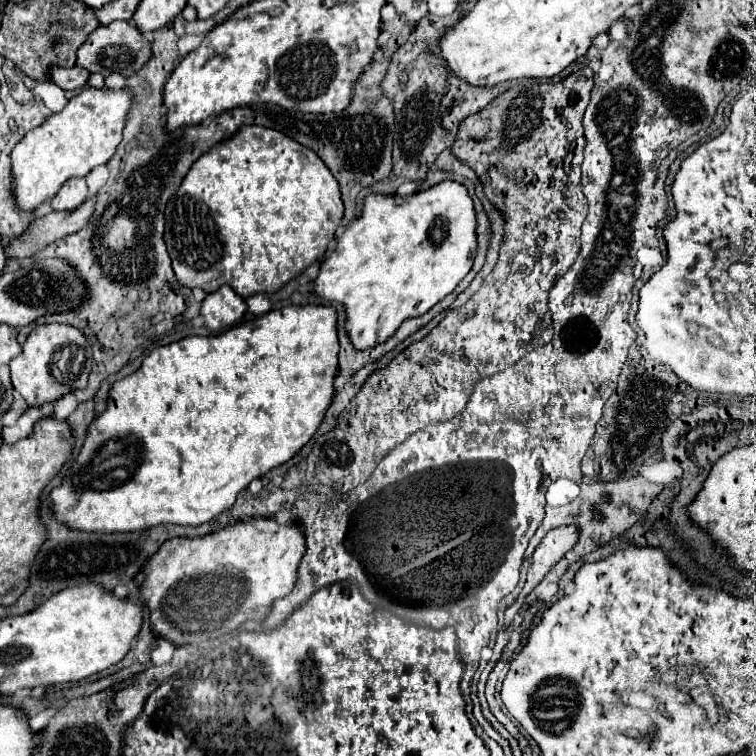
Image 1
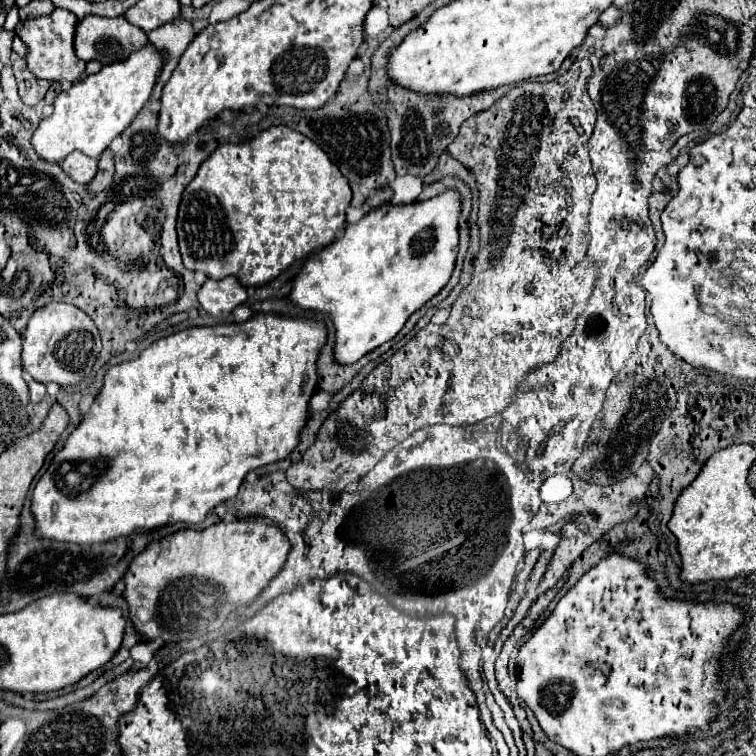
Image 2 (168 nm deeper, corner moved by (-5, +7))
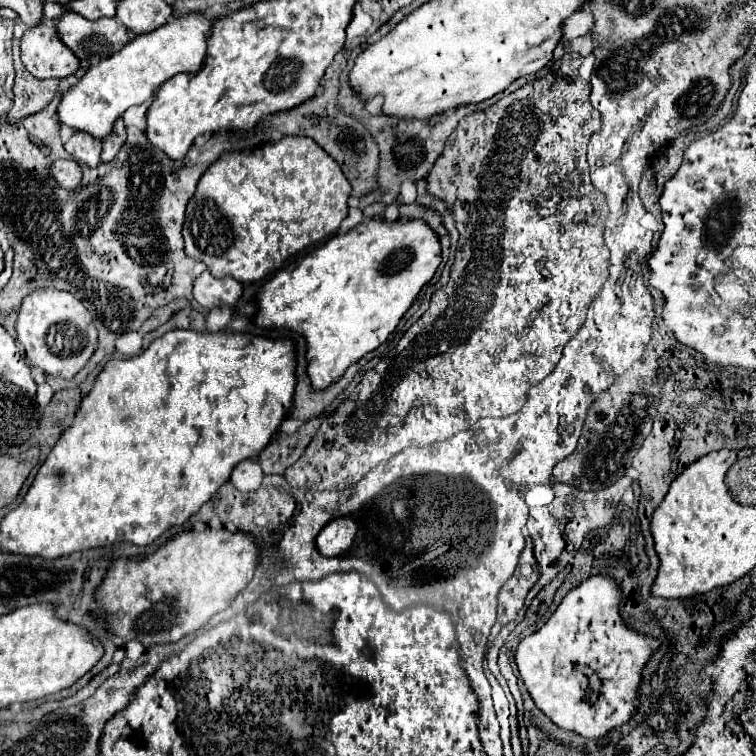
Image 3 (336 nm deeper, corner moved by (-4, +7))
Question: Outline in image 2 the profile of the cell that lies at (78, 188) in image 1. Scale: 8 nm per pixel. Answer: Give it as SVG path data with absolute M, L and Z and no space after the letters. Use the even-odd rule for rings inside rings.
M74 150L72 154L68 154L68 158L64 158L62 168L72 180L80 184L88 184L96 174L96 164L98 164L96 158L88 158L84 152Z

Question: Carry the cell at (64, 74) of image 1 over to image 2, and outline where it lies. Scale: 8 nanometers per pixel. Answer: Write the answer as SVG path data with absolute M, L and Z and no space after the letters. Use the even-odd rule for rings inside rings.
M56 8L50 16L28 18L28 20L18 22L16 34L22 38L22 42L28 48L26 64L28 64L28 68L34 76L46 78L50 82L60 82L60 80L76 82L78 78L82 78L86 62L82 62L74 54L74 28L76 28L76 22L78 22L76 14L72 14L70 10L62 10L62 8Z

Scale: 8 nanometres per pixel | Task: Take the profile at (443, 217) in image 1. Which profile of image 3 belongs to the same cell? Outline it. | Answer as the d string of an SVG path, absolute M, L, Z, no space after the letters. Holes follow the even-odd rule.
M371 218L351 228L347 234L329 238L313 252L291 260L283 266L257 294L257 326L291 328L307 340L307 374L317 390L339 380L347 366L355 364L363 354L379 348L397 328L403 314L411 308L421 288L435 276L441 264L441 242L425 220L387 222Z

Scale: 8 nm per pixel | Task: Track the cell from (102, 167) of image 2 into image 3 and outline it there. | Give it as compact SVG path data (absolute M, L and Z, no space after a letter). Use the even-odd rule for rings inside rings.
M119 118L119 120L115 122L115 126L113 126L111 136L109 136L107 140L103 140L101 162L111 162L111 160L117 156L117 152L121 150L123 142L125 142L125 126L123 126L123 120Z

